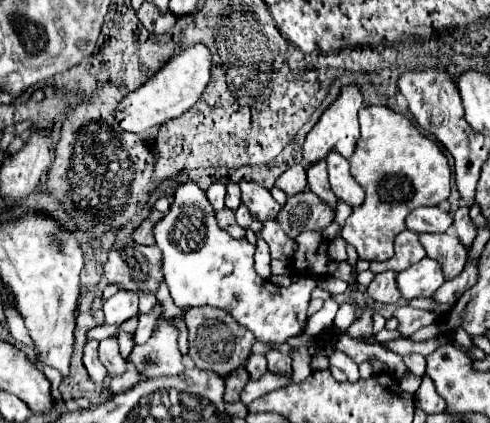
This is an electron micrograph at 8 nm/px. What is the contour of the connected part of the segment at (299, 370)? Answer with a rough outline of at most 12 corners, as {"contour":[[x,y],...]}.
{"contour":[[295,348],[291,384],[301,384],[309,374],[307,348]]}

